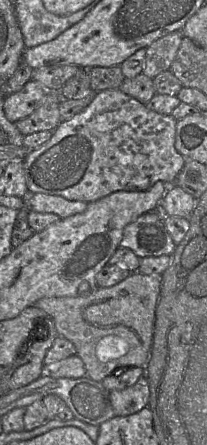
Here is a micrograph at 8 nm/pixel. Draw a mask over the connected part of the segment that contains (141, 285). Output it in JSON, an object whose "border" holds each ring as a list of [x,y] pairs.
{"border":[[[133,272],[112,287],[98,287],[87,296],[42,298],[34,306],[52,320],[58,336],[71,341],[90,379],[102,380],[129,367],[145,368],[153,343],[155,312],[161,296],[158,276]]]}

